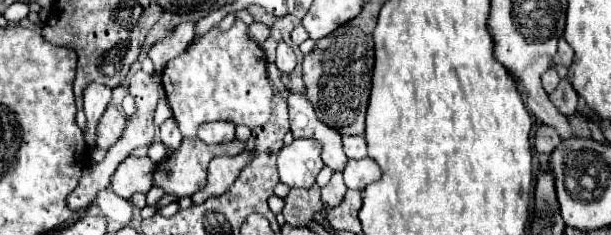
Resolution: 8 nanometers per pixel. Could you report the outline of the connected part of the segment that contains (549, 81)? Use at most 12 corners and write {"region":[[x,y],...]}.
{"region":[[552,65],[542,75],[542,85],[546,93],[552,93],[558,83],[558,71]]}

